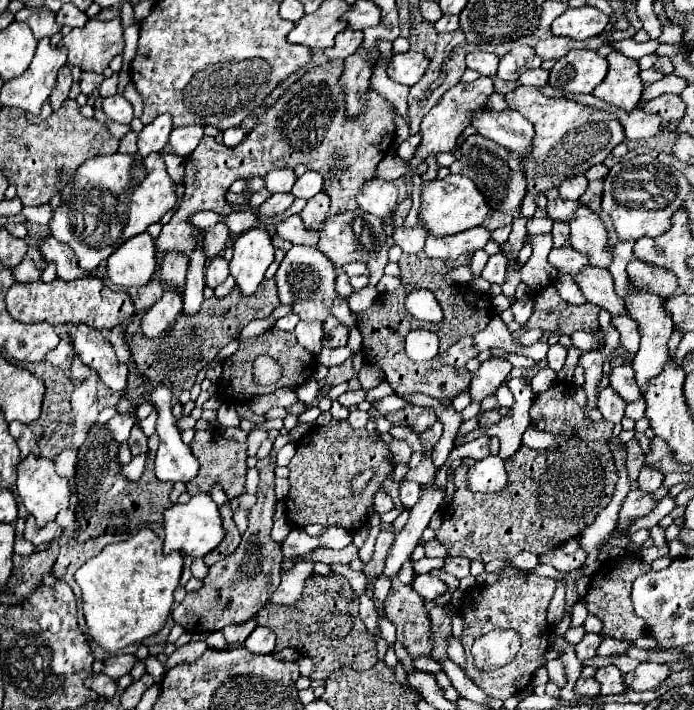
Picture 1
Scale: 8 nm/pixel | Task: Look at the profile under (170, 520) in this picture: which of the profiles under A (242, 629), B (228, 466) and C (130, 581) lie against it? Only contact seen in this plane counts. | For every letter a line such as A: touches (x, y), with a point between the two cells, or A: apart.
A: apart
B: touches (201, 493)
C: touches (170, 551)

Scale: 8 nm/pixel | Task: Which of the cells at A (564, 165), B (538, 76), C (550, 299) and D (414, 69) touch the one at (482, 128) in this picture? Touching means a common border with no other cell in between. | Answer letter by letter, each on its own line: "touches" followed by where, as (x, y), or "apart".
A: touches (532, 126)
B: apart
C: apart
D: apart

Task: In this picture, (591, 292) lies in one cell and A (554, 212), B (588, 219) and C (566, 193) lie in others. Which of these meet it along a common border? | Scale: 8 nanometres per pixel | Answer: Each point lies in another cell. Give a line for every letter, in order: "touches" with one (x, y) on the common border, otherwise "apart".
A: apart
B: touches (598, 267)
C: apart

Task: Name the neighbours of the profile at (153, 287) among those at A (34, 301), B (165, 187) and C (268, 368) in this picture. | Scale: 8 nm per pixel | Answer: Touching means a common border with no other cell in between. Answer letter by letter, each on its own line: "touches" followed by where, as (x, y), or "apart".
A: touches (130, 298)
B: apart
C: apart

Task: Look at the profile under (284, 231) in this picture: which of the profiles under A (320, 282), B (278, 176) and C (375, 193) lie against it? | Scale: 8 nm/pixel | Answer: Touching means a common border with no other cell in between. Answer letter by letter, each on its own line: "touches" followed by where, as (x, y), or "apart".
A: touches (305, 245)
B: apart
C: apart

